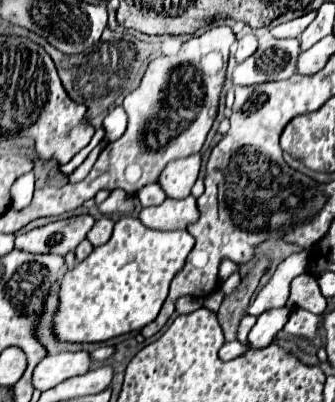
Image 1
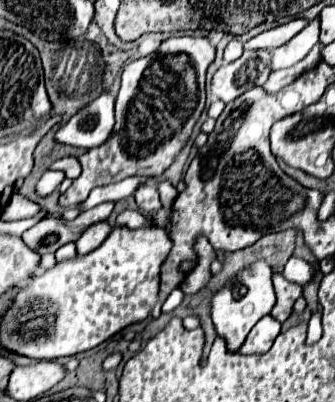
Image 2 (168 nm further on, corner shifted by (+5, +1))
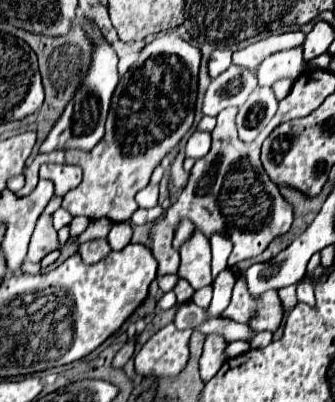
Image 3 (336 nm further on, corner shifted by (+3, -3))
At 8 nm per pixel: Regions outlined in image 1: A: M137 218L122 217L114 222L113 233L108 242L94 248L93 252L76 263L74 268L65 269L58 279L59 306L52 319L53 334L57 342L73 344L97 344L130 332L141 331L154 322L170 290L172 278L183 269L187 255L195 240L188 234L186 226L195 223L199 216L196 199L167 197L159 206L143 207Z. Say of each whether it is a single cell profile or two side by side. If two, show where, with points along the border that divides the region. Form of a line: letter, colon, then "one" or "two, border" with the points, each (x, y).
A: two, border (137, 217), (144, 225), (151, 229), (185, 229)

